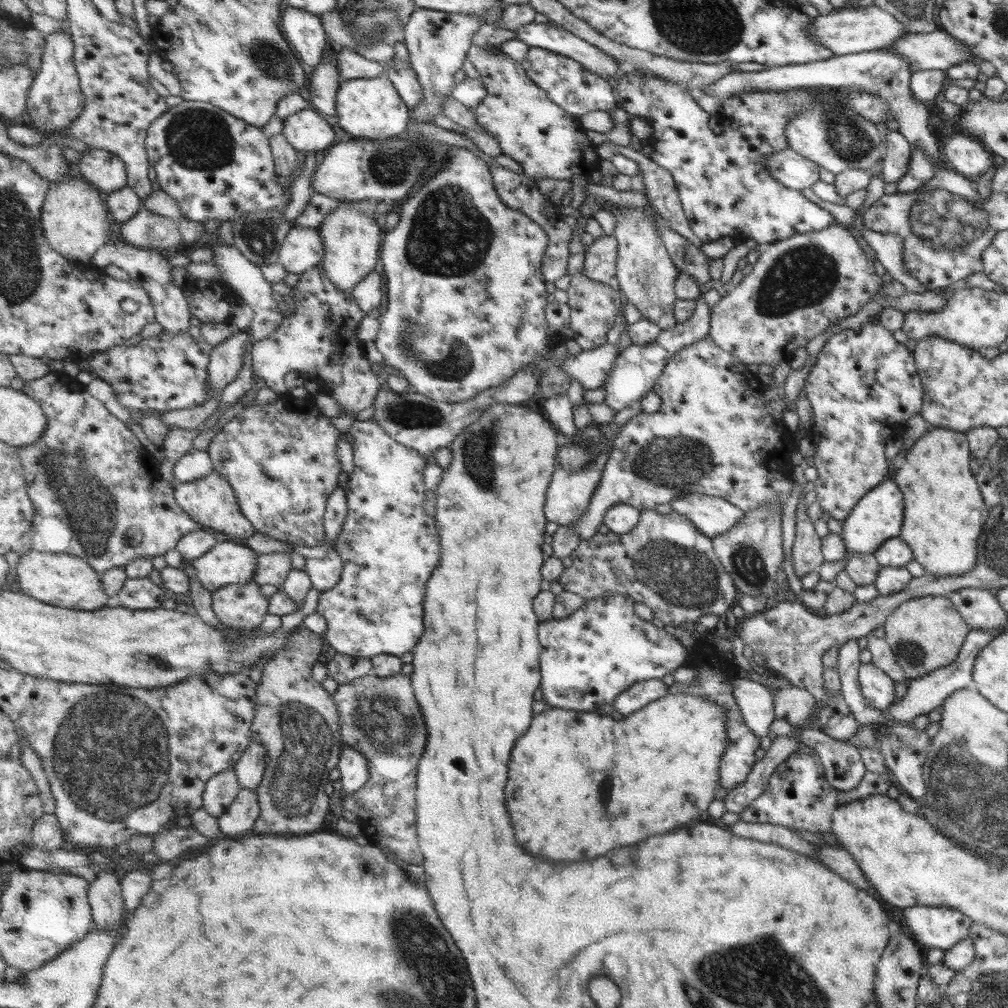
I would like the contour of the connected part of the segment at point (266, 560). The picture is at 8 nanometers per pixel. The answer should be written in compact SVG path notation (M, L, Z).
M289 553L260 554L258 556L257 576L255 576L254 581L261 586L271 584L281 588L291 569L293 566L291 566Z

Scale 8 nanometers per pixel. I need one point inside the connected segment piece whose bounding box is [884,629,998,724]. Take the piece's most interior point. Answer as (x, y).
(926, 693)

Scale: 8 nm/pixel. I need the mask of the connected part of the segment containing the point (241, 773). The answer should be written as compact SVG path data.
M252 740L233 768L242 787L258 792L258 786L266 774L265 755L268 755L267 747L259 741Z

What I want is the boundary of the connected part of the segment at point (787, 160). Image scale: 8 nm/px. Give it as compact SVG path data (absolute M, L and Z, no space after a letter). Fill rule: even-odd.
M789 148L766 156L764 167L768 170L768 175L791 190L810 188L818 179L818 166Z

